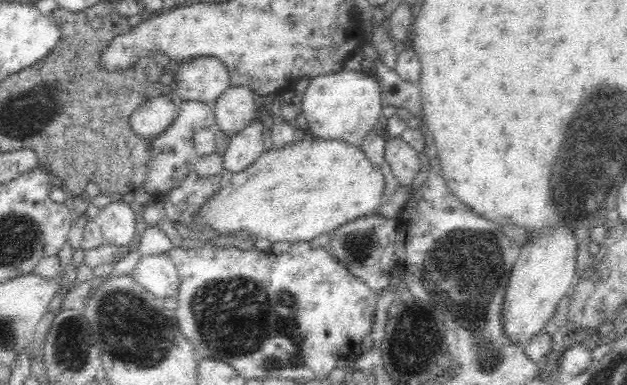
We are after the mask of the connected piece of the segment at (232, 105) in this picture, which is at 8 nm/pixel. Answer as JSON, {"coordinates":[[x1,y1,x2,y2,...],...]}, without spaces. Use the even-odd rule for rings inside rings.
{"coordinates":[[231,85,214,101,216,128,235,133,255,120,259,95,251,85]]}

